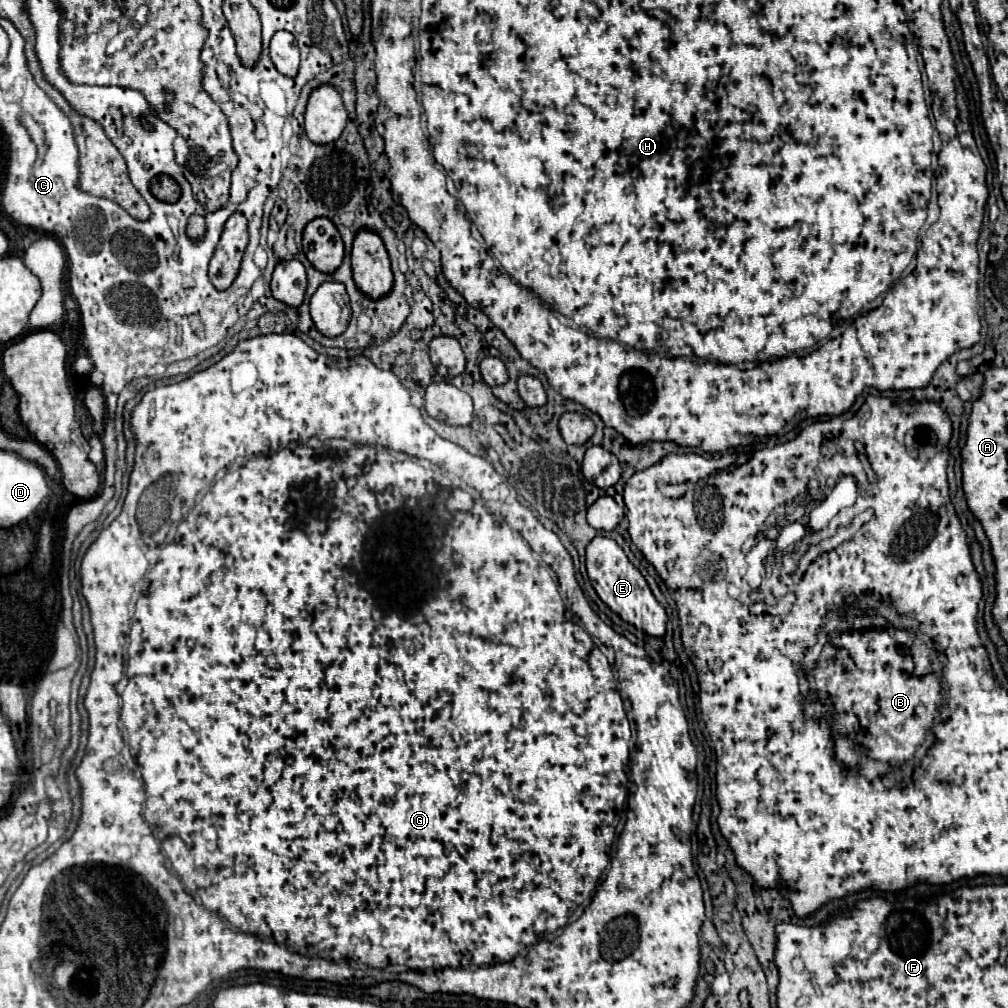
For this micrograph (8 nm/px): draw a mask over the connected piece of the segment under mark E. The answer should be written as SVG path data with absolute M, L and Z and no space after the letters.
M596 536L586 548L586 568L588 568L588 576L590 576L590 582L596 590L596 594L612 612L616 612L624 622L634 624L638 630L648 632L650 636L664 634L664 630L666 630L664 608L650 592L644 576L638 572L638 568L634 568L634 564L626 558L624 550L614 540L610 540L606 536Z

